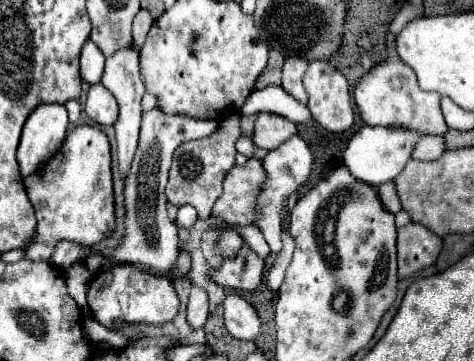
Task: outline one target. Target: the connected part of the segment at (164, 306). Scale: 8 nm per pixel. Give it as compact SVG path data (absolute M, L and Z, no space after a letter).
M127 264L97 274L87 292L87 304L93 318L105 328L111 328L111 322L115 320L123 320L127 324L165 324L171 322L179 310L179 298L171 280L141 272Z

